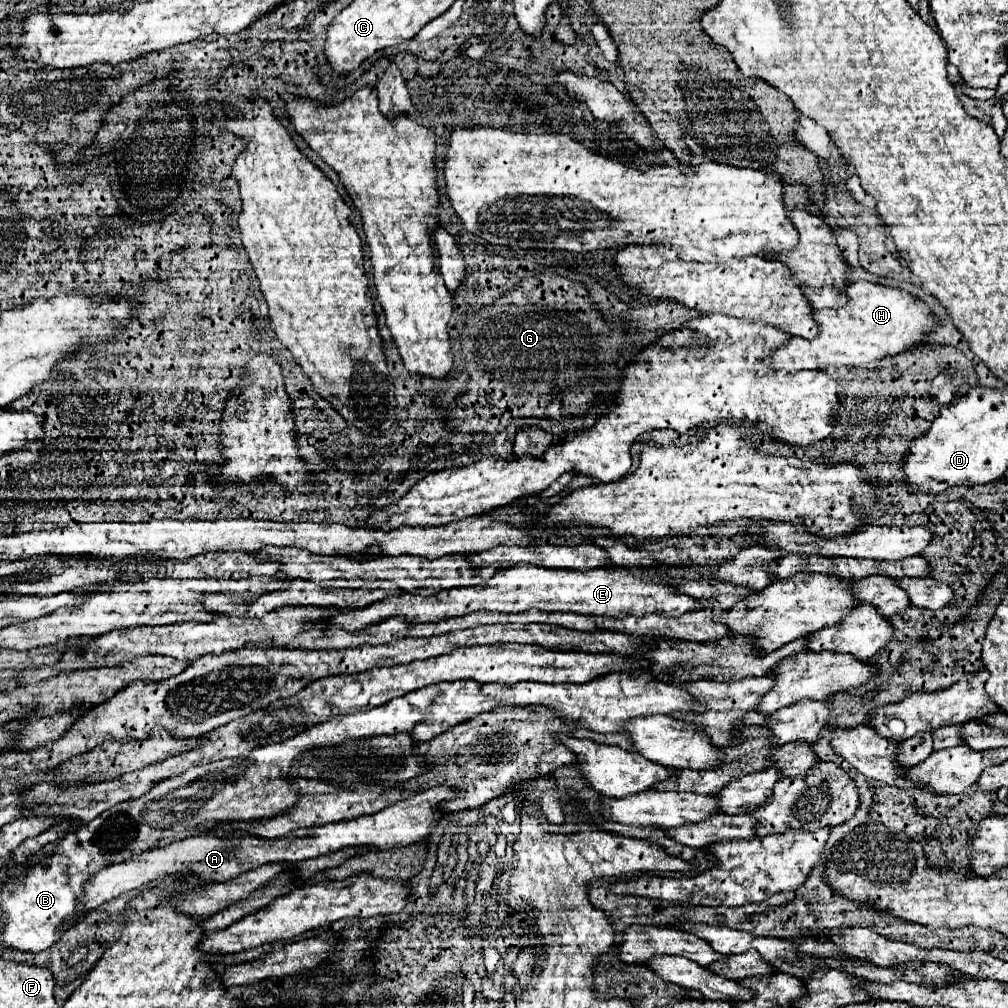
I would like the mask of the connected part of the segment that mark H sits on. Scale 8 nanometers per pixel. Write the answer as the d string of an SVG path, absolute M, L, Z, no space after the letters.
M868 281L848 283L844 291L848 297L844 307L812 311L818 325L814 339L790 337L780 349L764 357L764 363L768 365L770 361L772 369L786 369L790 373L800 369L824 369L824 365L866 365L920 345L926 331L930 333L938 327L938 319L928 311L924 301L906 291Z

